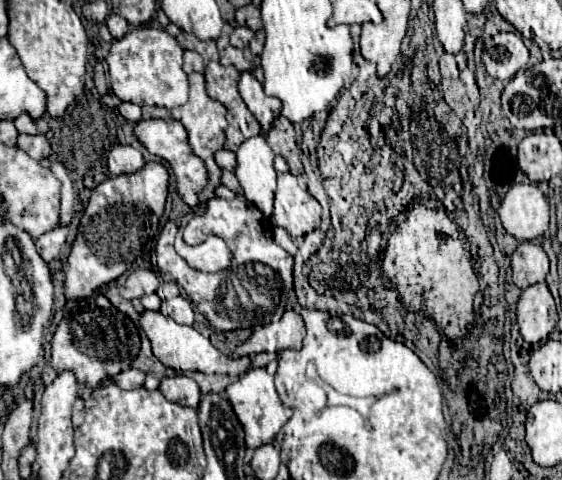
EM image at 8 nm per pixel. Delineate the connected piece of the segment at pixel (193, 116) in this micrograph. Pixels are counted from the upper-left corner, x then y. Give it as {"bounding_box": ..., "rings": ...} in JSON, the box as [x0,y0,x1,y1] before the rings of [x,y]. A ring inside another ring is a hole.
{"bounding_box":[143,72,227,204],"rings":[[[191,72],[189,74],[189,100],[187,104],[179,106],[179,108],[173,108],[173,110],[167,110],[167,108],[157,108],[157,106],[143,106],[143,118],[161,118],[161,120],[169,120],[169,118],[175,118],[179,120],[187,134],[189,134],[189,146],[191,150],[205,162],[205,168],[207,168],[207,174],[209,174],[209,182],[207,186],[199,193],[199,200],[205,204],[209,200],[209,196],[215,196],[215,186],[221,184],[219,176],[221,176],[221,168],[215,164],[214,154],[217,150],[223,148],[223,142],[225,142],[225,128],[227,128],[227,120],[225,120],[225,106],[217,100],[211,100],[205,92],[205,78],[203,74],[199,72]]]}

